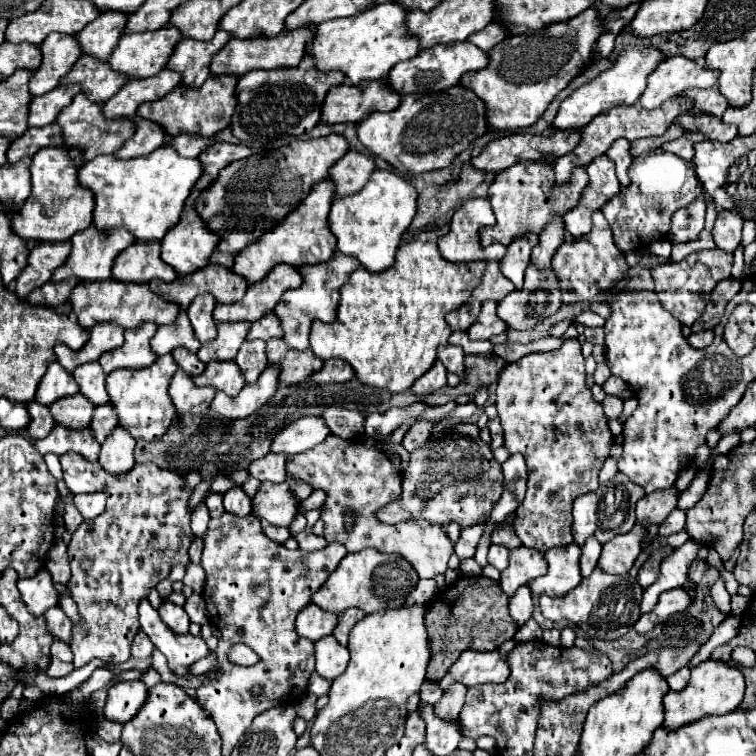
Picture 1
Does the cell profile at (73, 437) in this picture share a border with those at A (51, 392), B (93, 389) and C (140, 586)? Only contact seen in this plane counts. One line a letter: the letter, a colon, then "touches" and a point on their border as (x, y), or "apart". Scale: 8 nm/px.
A: apart
B: apart
C: touches (81, 455)

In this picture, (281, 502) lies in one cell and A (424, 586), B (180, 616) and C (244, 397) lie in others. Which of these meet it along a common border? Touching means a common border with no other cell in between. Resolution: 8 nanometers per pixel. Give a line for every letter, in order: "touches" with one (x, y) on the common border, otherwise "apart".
A: apart
B: apart
C: apart

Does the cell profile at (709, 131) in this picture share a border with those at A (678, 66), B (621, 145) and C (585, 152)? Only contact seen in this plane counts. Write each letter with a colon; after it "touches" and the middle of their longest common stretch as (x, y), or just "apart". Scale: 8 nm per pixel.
A: apart
B: apart
C: touches (679, 114)

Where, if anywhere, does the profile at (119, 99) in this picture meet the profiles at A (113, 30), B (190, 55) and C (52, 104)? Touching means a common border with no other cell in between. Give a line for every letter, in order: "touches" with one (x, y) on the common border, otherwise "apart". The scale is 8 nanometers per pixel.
A: apart
B: touches (176, 71)
C: apart

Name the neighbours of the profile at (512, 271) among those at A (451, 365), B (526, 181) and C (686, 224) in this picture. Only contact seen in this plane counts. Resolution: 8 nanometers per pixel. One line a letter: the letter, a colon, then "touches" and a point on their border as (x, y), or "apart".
A: apart
B: touches (523, 233)
C: apart

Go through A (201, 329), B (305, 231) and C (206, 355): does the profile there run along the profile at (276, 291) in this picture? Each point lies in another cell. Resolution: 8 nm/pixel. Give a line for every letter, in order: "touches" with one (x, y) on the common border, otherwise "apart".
A: touches (212, 314)
B: touches (272, 269)
C: touches (234, 321)

